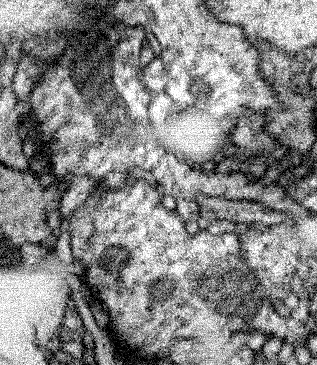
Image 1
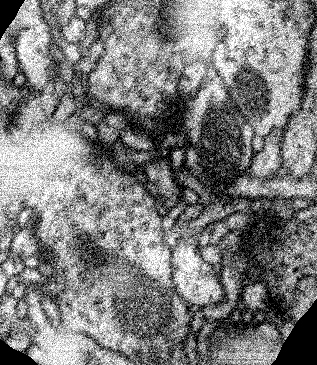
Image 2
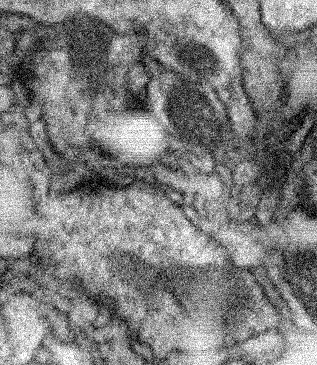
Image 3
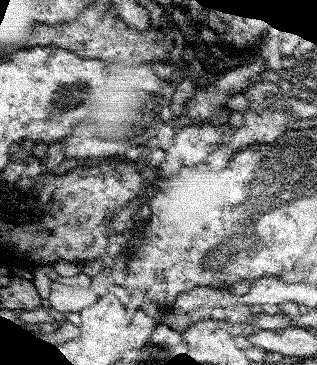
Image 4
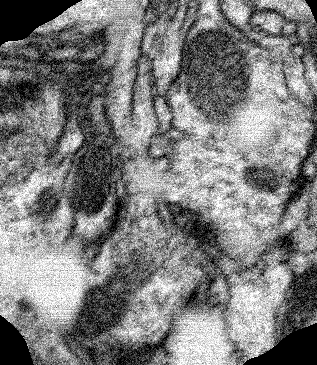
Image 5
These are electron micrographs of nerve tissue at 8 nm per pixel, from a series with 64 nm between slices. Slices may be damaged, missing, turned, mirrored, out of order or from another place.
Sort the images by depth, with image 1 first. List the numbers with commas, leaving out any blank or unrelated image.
1, 5, 4, 3, 2

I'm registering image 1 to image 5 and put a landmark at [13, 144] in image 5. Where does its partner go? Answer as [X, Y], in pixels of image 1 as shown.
[288, 78]

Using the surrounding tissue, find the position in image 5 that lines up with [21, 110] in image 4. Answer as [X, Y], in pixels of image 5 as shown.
[22, 250]

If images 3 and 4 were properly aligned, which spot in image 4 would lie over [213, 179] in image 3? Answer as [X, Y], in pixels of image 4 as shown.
[179, 135]

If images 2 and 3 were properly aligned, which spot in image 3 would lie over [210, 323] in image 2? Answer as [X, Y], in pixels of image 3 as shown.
[276, 266]

